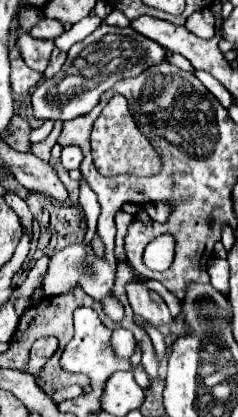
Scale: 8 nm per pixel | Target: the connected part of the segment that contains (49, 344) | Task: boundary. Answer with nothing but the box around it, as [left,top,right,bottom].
[21,337,59,380]

